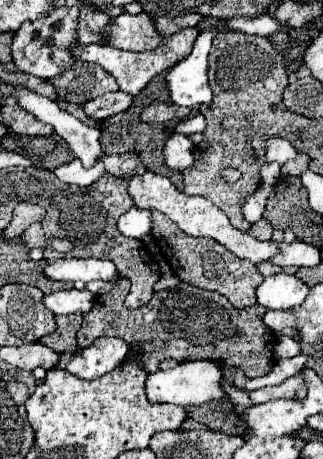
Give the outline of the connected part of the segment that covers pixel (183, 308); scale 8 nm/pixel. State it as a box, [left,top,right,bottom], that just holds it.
[78,277,276,379]

